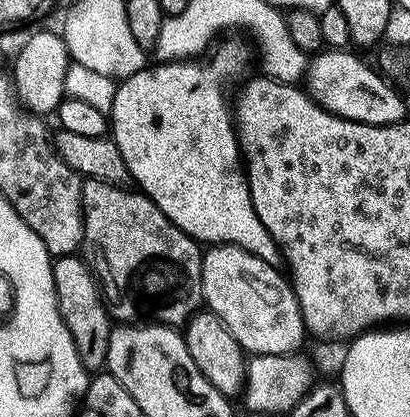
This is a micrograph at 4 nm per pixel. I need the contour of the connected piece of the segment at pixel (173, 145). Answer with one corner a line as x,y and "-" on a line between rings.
229,38
222,40
227,42
219,41
209,51
206,57
210,58
175,60
153,64
154,66
150,64
130,78
121,79
114,92
108,122
112,127
112,139
119,146
129,177
139,182
137,185
141,193
157,204
160,212
164,212
173,226
179,226
199,243
239,246
274,264
280,258
278,245
272,240
272,236
268,236
268,228
260,224
254,211
250,186
246,182
244,163
238,148
232,106
229,101
226,103
226,90
222,87
237,78
247,77
251,47
246,47
238,38

